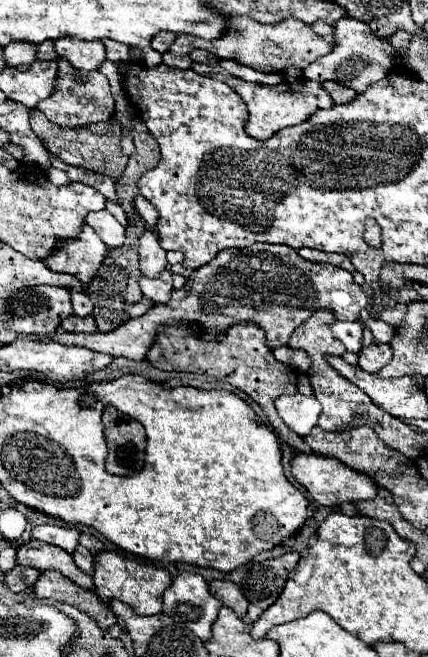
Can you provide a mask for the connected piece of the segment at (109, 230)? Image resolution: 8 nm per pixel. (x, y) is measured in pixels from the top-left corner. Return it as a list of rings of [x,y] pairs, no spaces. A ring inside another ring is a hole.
[[[101,209],[97,213],[89,213],[85,223],[89,223],[93,227],[93,231],[101,237],[101,241],[107,247],[123,247],[125,229],[107,209]]]

